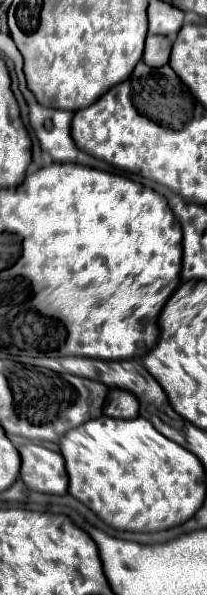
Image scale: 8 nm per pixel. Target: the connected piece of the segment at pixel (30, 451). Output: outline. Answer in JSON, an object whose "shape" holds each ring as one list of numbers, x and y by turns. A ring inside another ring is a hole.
{"shape":[[25,444,19,448,21,454,21,480,29,490,45,494,67,494,69,476,65,462,59,452,47,450,37,444]]}

